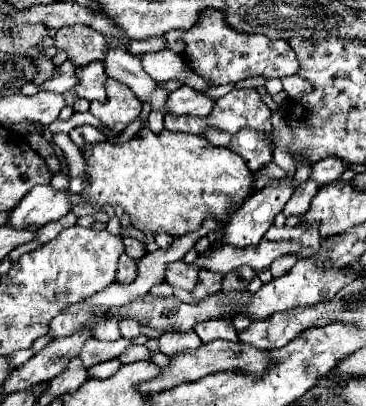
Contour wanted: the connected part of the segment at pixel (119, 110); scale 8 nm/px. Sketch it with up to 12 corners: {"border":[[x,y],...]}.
{"border":[[107,80],[107,102],[91,102],[89,112],[121,134],[141,116],[139,98]]}

